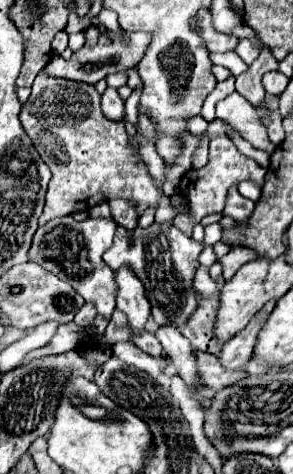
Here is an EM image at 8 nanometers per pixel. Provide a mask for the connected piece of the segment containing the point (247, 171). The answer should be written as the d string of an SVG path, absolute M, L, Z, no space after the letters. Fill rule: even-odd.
M219 136L210 140L209 143L209 162L198 170L198 174L192 178L190 174L186 174L182 178L182 192L184 196L188 198L190 202L190 214L186 216L176 216L174 222L176 222L176 228L180 228L184 234L192 236L192 226L196 222L200 222L204 216L208 214L214 214L214 212L222 212L224 208L224 200L226 200L226 194L228 194L228 188L232 184L240 184L244 180L252 180L256 182L258 186L264 184L264 168L260 168L252 158L240 154L234 143L227 136Z

